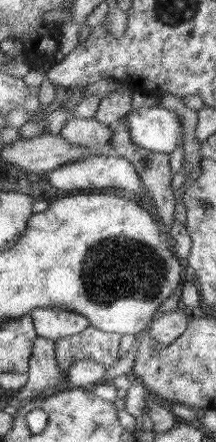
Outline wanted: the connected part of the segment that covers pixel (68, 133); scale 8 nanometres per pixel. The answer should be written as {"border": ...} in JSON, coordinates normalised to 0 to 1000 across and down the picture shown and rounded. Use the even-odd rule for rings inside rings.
{"border":[[[324,262],[287,290],[278,308],[343,330],[431,339],[431,335],[472,335],[505,326],[523,296],[454,271]]]}

